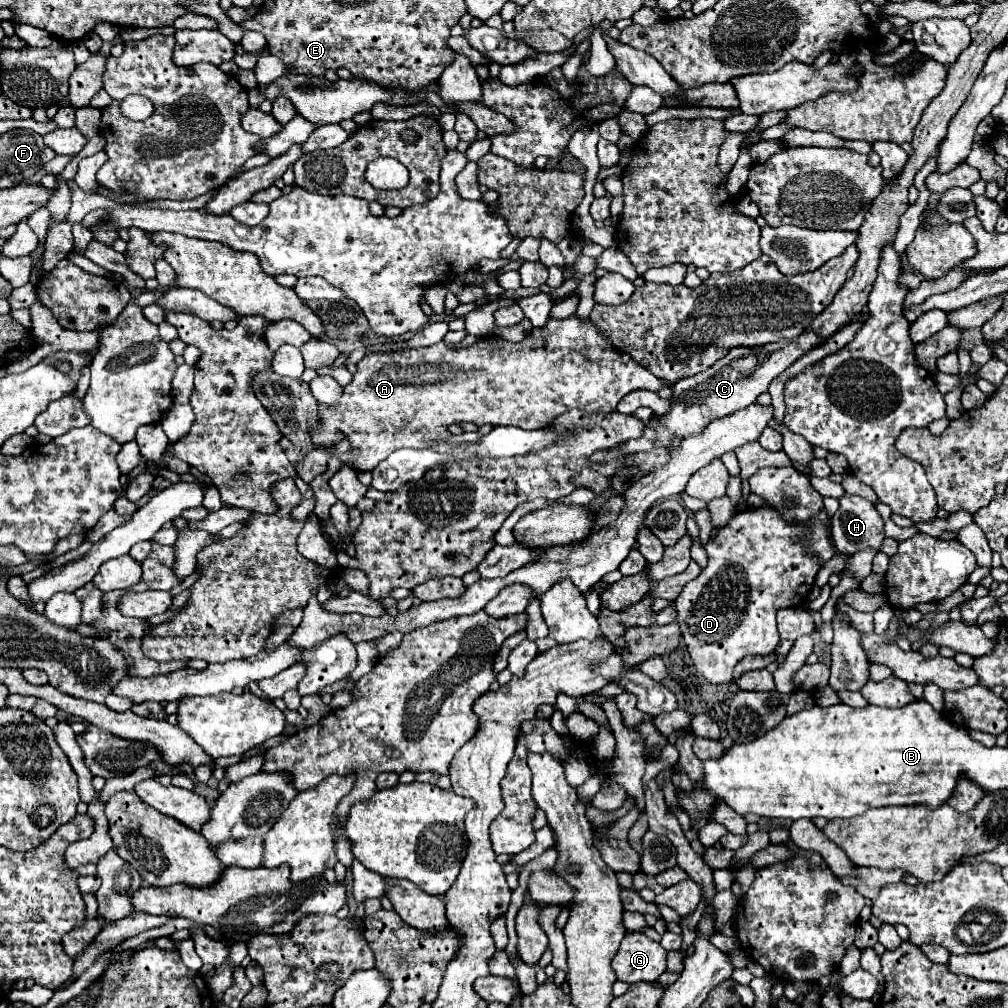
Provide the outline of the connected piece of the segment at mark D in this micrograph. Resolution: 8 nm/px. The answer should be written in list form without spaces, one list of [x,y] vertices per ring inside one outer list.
[[[762,504],[758,508],[736,512],[728,520],[728,524],[722,526],[716,536],[708,540],[708,566],[676,598],[676,620],[682,630],[682,638],[686,642],[694,666],[708,682],[732,682],[732,670],[744,656],[764,656],[776,650],[780,642],[780,634],[776,628],[776,612],[780,608],[792,608],[806,602],[808,592],[812,590],[812,584],[820,570],[820,562],[824,564],[836,554],[830,522],[832,516],[828,516],[826,510],[820,510],[806,524],[798,524],[792,520],[784,520],[778,510],[768,504]]]

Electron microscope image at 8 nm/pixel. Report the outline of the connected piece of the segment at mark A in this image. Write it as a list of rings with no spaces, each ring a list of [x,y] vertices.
[[[570,316],[570,318],[564,318],[564,320],[550,318],[548,324],[546,324],[546,328],[532,330],[518,344],[506,342],[506,340],[502,340],[498,336],[486,336],[486,338],[480,338],[472,346],[438,342],[438,344],[426,346],[426,348],[412,348],[412,346],[406,346],[404,342],[400,342],[394,350],[366,352],[366,356],[356,364],[356,372],[352,376],[352,382],[344,386],[342,398],[336,404],[332,404],[332,406],[326,406],[326,404],[320,404],[318,402],[318,422],[314,426],[310,426],[310,436],[312,436],[314,446],[336,446],[340,440],[346,438],[350,442],[350,448],[358,448],[360,450],[360,454],[352,462],[352,468],[356,472],[366,472],[366,470],[374,470],[388,454],[392,454],[398,448],[424,448],[424,442],[428,442],[428,440],[446,440],[450,434],[440,434],[440,432],[446,432],[448,426],[452,426],[452,424],[474,422],[476,426],[482,426],[482,424],[500,426],[502,424],[502,426],[520,426],[522,430],[538,430],[538,428],[548,426],[548,422],[552,418],[556,418],[558,414],[564,414],[564,412],[568,412],[572,408],[580,408],[580,410],[586,410],[586,412],[604,412],[604,414],[608,414],[608,412],[616,410],[616,404],[628,392],[634,392],[634,390],[652,390],[652,392],[658,392],[664,386],[666,384],[660,378],[656,378],[644,366],[636,364],[630,356],[624,356],[622,352],[616,352],[612,348],[612,344],[608,344],[608,340],[604,340],[604,336],[600,336],[600,332],[596,332],[596,328],[592,328],[592,322],[590,320],[588,322],[582,322],[582,320],[578,320],[578,316]]]

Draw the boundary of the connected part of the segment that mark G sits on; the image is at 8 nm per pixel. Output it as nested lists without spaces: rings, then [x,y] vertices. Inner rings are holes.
[[[634,932],[622,940],[620,950],[612,960],[612,968],[622,982],[652,982],[666,972],[666,954],[668,952],[660,942]]]

